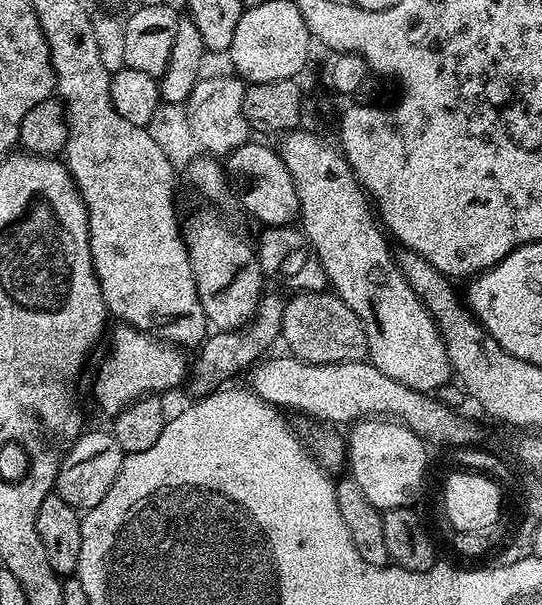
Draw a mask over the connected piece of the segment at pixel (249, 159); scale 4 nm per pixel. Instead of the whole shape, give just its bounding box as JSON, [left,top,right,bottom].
[225,141,299,227]

